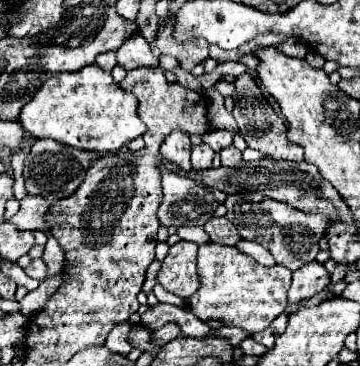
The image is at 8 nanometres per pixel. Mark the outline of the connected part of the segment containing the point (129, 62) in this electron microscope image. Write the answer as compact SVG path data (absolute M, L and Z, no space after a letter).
M137 32L131 38L127 38L127 42L123 42L123 46L119 50L115 50L117 56L117 64L123 66L125 70L133 70L139 66L157 66L159 60L151 54L151 48L147 44L147 40Z

